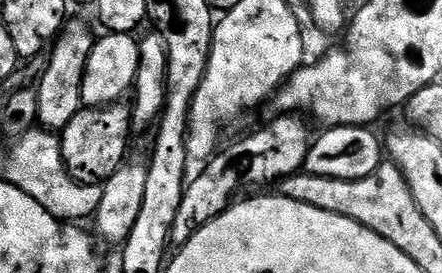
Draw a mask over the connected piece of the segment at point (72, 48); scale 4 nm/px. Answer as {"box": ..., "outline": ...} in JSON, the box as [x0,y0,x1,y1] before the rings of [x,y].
{"box":[37,22,96,133],"outline":[[[68,22],[63,30],[59,32],[53,46],[50,48],[49,56],[51,60],[47,63],[47,68],[43,71],[43,76],[39,79],[37,86],[37,113],[39,114],[38,126],[52,133],[61,133],[77,117],[79,111],[84,110],[83,98],[81,97],[81,81],[85,77],[85,65],[89,61],[89,53],[95,47],[96,36],[91,35],[91,31],[83,23]]]}

